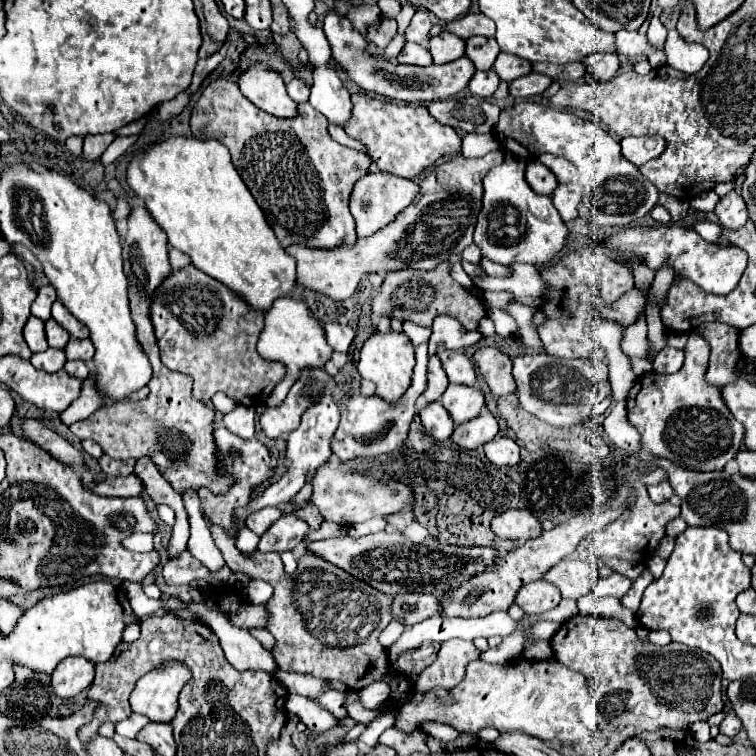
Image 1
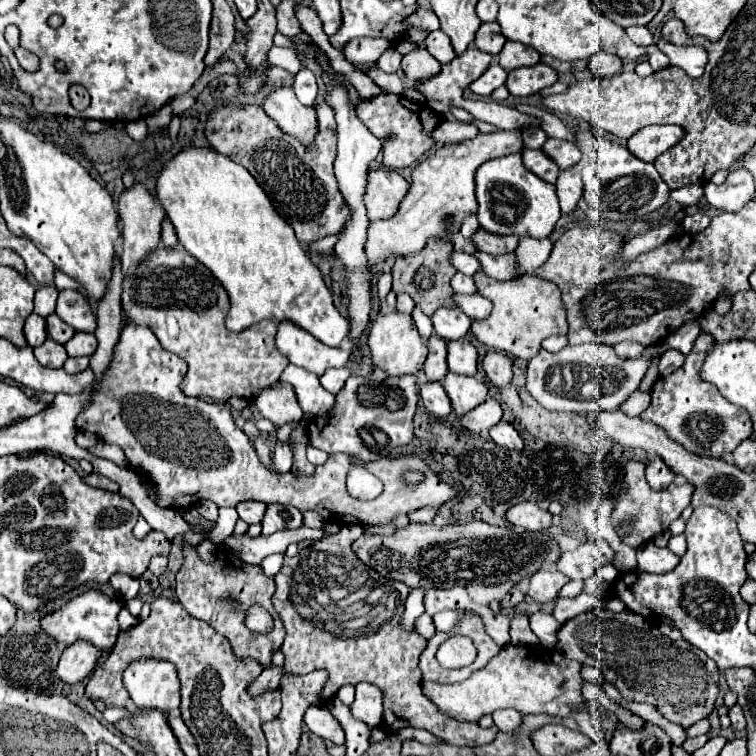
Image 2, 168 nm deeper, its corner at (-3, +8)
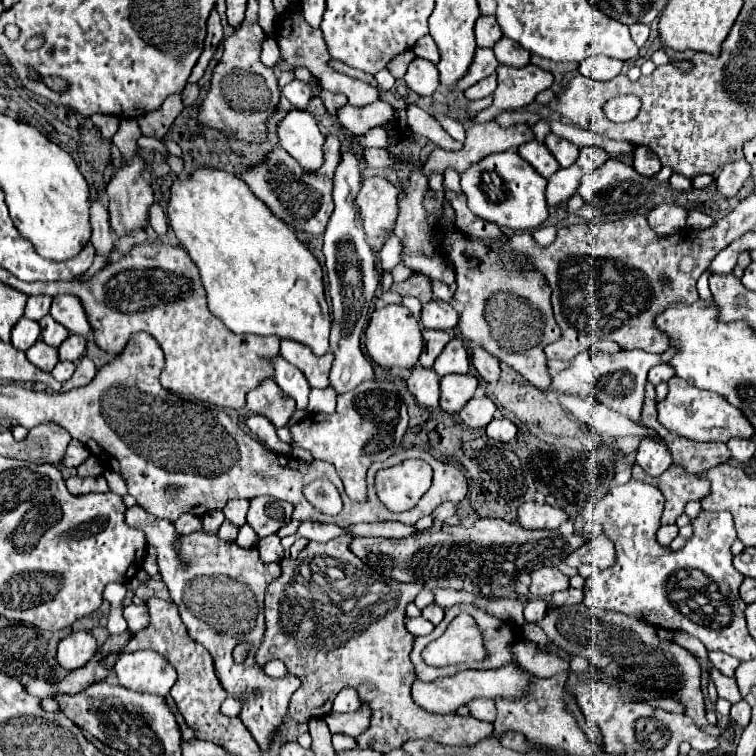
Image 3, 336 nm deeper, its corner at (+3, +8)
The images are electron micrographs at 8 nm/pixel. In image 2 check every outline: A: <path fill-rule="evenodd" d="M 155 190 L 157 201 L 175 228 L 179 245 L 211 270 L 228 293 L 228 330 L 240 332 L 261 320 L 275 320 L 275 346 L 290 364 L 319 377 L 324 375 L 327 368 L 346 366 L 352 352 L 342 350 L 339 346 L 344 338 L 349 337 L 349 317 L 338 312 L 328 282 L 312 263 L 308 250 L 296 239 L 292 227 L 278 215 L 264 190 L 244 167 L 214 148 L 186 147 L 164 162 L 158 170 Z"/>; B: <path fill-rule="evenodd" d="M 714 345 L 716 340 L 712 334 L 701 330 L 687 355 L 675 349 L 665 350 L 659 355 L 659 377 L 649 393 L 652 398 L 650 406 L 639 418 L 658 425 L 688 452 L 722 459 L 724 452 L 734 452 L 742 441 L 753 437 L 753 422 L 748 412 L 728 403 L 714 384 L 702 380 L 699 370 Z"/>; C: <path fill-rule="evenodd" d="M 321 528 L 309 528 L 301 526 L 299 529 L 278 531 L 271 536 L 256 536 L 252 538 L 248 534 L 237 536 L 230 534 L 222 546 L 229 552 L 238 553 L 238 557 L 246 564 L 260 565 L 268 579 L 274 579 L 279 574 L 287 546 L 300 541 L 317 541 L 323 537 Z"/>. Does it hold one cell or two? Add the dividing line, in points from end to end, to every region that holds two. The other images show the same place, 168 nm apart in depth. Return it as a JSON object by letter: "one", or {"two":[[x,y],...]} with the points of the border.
{"A":{"two":[[277,323],[282,319],[289,319],[309,331],[324,344],[338,347]]},"B":{"two":[[685,355],[684,361],[674,371],[667,375],[659,375]]},"C":{"two":[[284,555],[281,553],[271,553],[258,564]]}}

